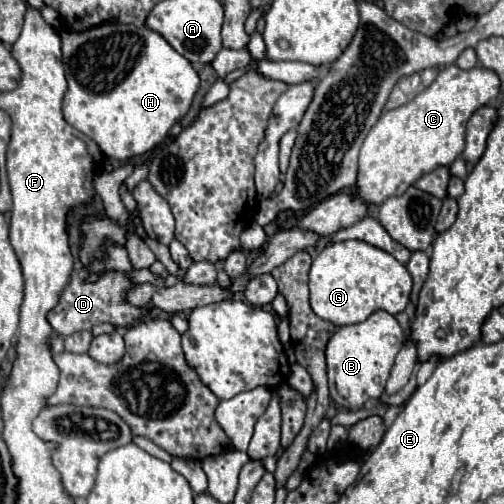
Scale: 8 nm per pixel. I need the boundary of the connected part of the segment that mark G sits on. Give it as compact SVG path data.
M344 240L326 246L310 268L310 306L316 316L336 326L364 322L376 310L396 316L408 306L410 292L412 278L406 266L362 240Z

